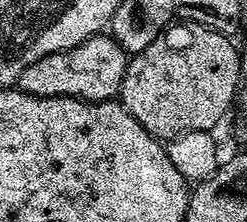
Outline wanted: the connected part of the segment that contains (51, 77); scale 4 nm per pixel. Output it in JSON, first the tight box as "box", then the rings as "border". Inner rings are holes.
{"box":[17,34,128,100],"border":[[[109,34],[90,36],[85,42],[73,46],[64,52],[54,52],[21,70],[17,81],[17,87],[22,92],[28,92],[34,96],[72,96],[78,100],[114,100],[119,95],[125,70],[127,69],[128,53]]]}

